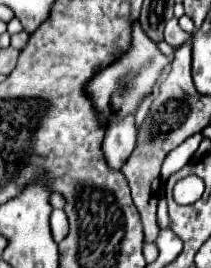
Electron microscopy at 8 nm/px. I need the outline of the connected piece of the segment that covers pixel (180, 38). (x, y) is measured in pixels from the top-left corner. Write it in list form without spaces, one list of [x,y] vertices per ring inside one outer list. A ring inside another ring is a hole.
[[[172,17],[172,19],[166,23],[166,29],[164,29],[164,41],[170,43],[172,49],[178,49],[178,47],[180,47],[184,41],[188,41],[188,39],[192,39],[192,35],[186,33],[186,31],[182,31],[180,25],[178,25],[178,19]]]

